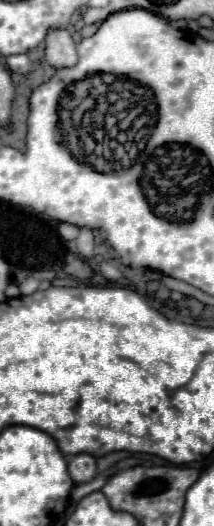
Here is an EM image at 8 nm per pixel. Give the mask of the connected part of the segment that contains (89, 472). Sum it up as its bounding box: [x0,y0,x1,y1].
[68,454,96,482]

